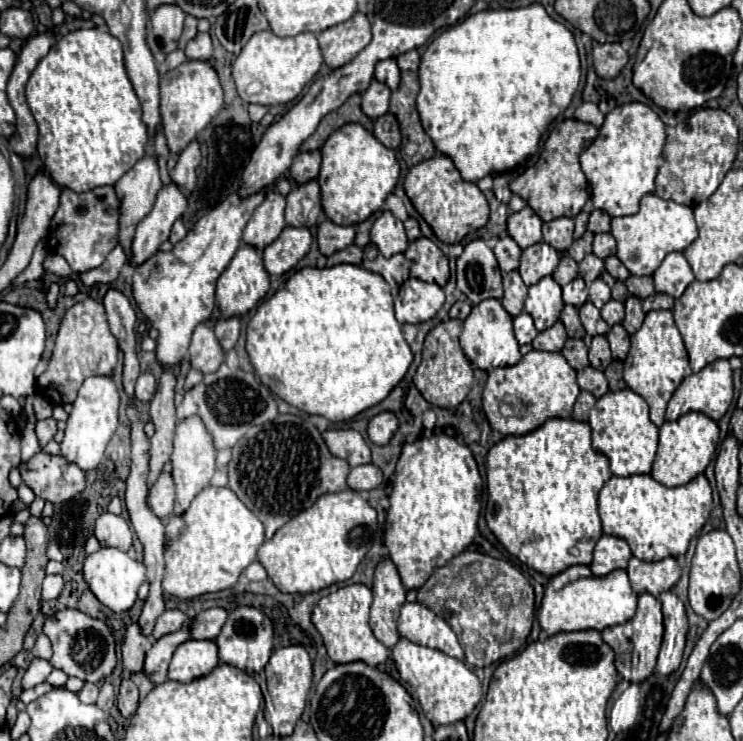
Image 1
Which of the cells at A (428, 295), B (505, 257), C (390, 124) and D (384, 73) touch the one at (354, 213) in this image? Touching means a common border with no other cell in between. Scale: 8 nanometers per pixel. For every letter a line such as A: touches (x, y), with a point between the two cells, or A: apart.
A: apart
B: apart
C: touches (382, 143)
D: apart

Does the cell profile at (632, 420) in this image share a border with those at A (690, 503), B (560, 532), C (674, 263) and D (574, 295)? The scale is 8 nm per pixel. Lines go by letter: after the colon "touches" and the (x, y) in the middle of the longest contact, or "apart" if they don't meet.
A: touches (630, 475)
B: touches (599, 450)
C: apart
D: apart

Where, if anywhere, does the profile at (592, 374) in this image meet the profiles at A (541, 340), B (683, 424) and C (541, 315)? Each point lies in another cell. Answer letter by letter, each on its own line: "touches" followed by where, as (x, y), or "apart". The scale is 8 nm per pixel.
A: apart
B: apart
C: apart

